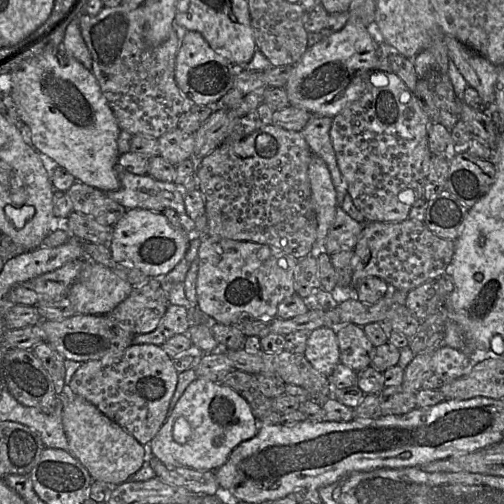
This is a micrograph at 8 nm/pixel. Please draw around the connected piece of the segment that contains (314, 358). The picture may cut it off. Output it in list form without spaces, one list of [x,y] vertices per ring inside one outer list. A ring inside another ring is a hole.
[[[323,326],[311,331],[303,355],[318,372],[330,377],[340,363],[336,329]]]

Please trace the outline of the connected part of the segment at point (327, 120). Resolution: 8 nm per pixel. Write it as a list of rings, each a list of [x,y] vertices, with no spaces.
[[[313,116],[300,131],[313,155],[321,158],[327,165],[336,192],[336,202],[340,206],[347,195],[347,183],[337,164],[336,155],[330,139],[333,117]]]

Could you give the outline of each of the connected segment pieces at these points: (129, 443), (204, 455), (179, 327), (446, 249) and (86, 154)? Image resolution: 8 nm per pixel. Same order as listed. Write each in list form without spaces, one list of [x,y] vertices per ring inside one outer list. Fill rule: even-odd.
[[[64,385],[59,397],[63,400],[62,425],[68,452],[85,467],[93,481],[118,486],[140,470],[145,462],[146,446],[104,416],[94,405],[75,395],[69,386]]]
[[[197,378],[186,388],[149,447],[152,456],[167,467],[215,471],[240,443],[256,436],[258,430],[259,421],[245,398],[220,382]],[[216,438],[222,439],[220,446],[214,445]]]
[[[168,305],[156,329],[146,334],[135,335],[132,345],[153,344],[161,346],[175,335],[188,334],[189,328],[189,311],[184,306]]]
[[[366,222],[353,248],[352,288],[366,277],[379,277],[399,294],[406,294],[421,284],[446,273],[454,254],[454,241],[436,236],[423,222]]]
[[[61,43],[57,48],[45,50],[39,56],[36,56],[27,60],[26,62],[19,64],[18,67],[12,72],[10,96],[14,102],[18,118],[30,128],[31,142],[36,151],[51,158],[57,163],[57,165],[64,168],[71,175],[73,175],[77,181],[81,183],[87,184],[103,192],[116,190],[119,188],[120,182],[115,172],[115,165],[119,156],[117,139],[120,133],[120,128],[106,98],[99,88],[97,80],[92,71],[89,71],[80,62],[78,62],[64,48],[63,43]]]

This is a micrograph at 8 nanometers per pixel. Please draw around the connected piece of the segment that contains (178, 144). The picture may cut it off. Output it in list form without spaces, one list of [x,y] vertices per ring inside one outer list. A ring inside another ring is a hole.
[[[177,127],[158,139],[159,155],[176,166],[193,157],[194,134],[188,134]]]

